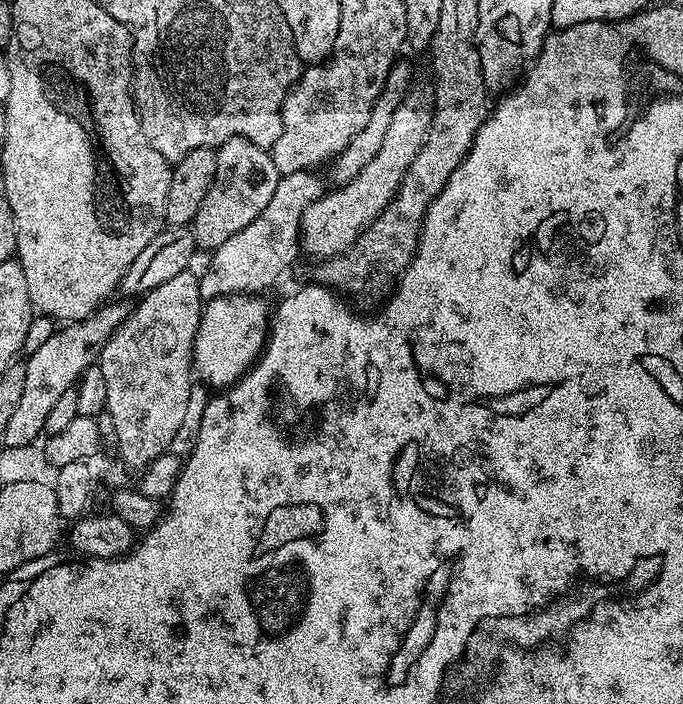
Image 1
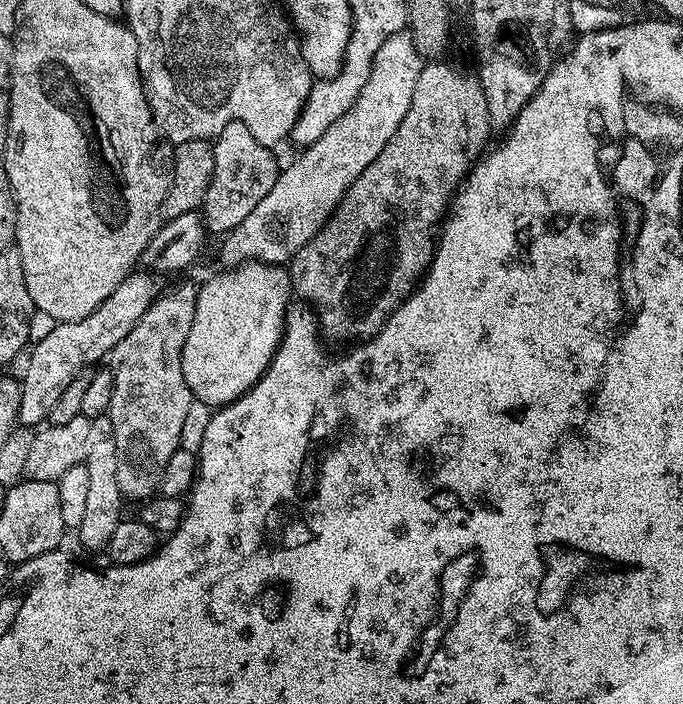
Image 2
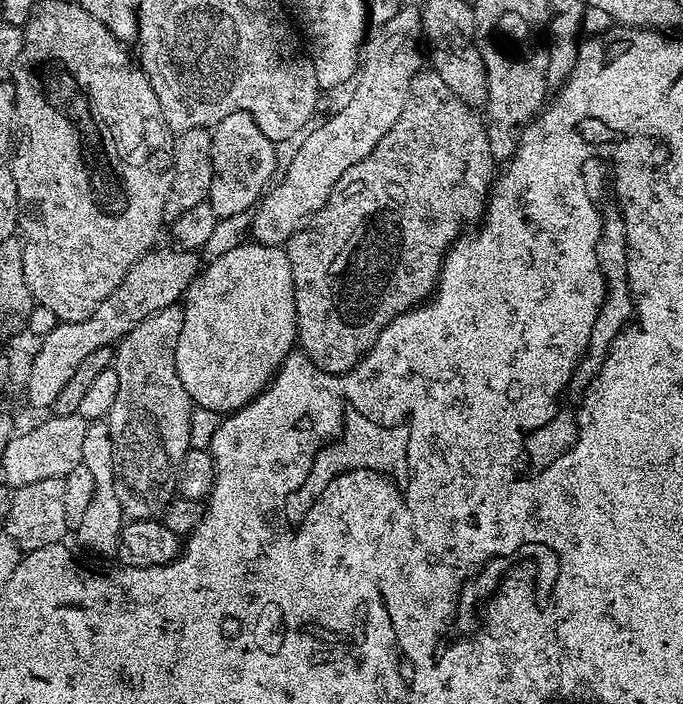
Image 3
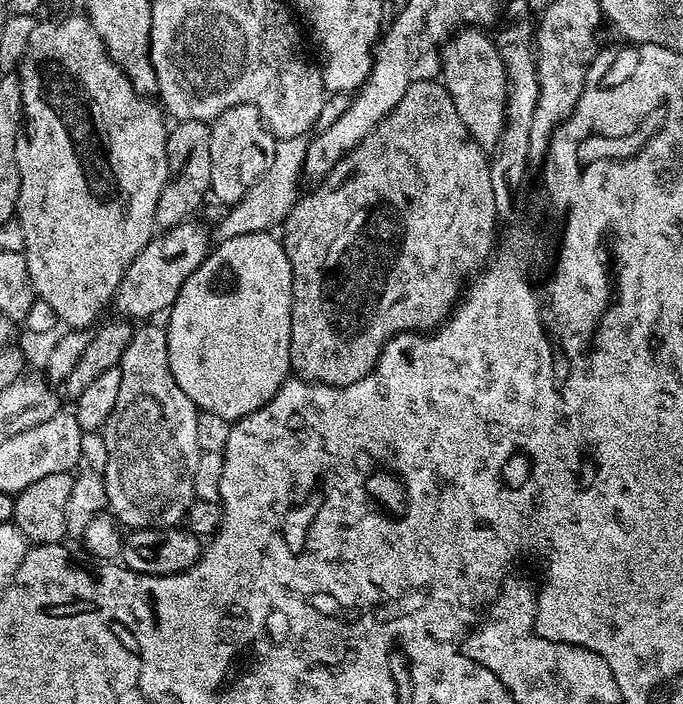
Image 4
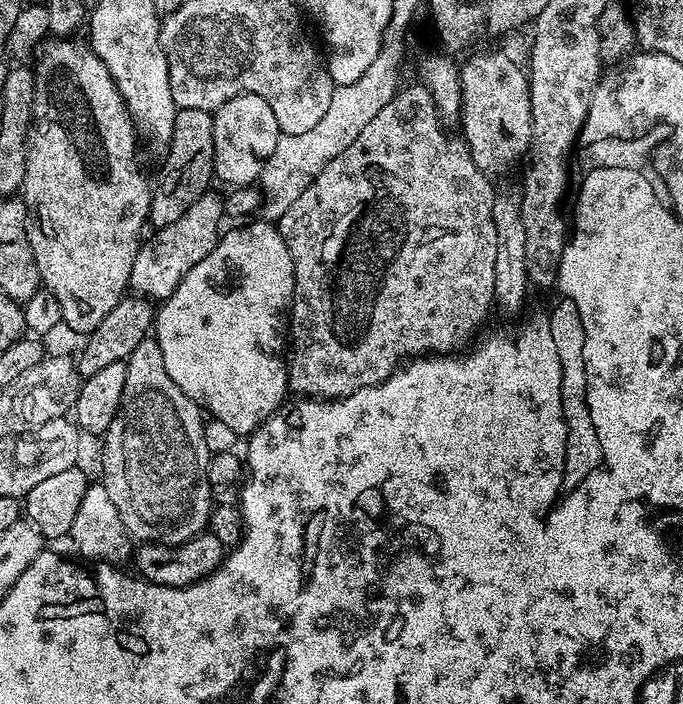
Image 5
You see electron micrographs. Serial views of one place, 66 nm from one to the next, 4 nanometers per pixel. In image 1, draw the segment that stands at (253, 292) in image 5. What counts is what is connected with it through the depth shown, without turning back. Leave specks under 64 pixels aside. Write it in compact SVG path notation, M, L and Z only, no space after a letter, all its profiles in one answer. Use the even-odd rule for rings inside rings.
M241 294L238 296L215 296L207 301L204 313L200 315L200 325L192 343L192 366L199 383L212 390L223 390L241 380L249 368L260 359L264 351L266 333L270 328L270 304L260 294Z

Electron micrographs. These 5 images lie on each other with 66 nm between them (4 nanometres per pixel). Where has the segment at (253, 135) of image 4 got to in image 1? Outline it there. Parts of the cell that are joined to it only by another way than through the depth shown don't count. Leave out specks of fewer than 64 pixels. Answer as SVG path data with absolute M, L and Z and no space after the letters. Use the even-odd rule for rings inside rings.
M241 136L230 137L215 149L215 153L218 174L214 174L214 182L190 225L197 245L205 250L222 246L222 242L238 234L238 230L246 230L246 226L266 210L270 198L274 198L274 190L281 177L272 161L271 151Z

